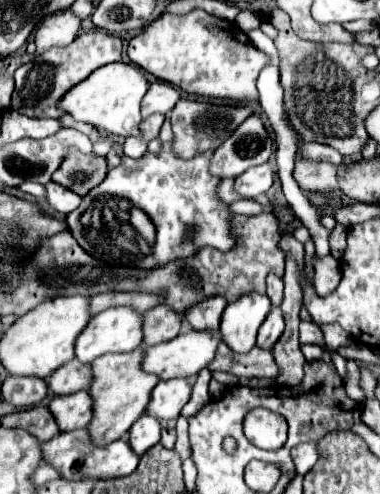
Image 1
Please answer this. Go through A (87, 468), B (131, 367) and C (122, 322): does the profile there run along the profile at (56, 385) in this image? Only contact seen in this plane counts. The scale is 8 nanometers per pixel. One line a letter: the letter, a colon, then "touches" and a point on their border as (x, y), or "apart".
A: apart
B: touches (92, 375)
C: touches (82, 362)

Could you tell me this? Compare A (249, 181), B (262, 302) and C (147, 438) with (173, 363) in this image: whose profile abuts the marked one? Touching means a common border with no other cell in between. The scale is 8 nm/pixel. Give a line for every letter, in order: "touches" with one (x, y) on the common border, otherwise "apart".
A: apart
B: touches (221, 335)
C: apart

